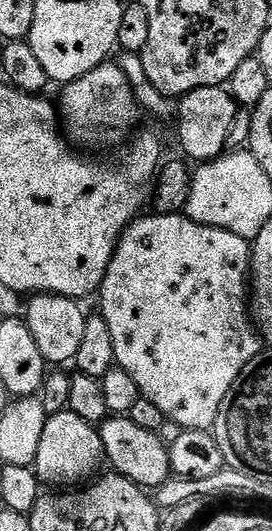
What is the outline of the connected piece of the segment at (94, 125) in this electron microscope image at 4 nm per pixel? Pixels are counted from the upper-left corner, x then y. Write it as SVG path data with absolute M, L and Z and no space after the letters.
M116 62L98 65L94 70L90 70L90 74L82 74L82 78L63 85L61 92L64 93L61 94L60 100L58 99L58 112L67 135L77 145L120 143L123 145L129 133L137 127L136 119L142 116L130 82Z

